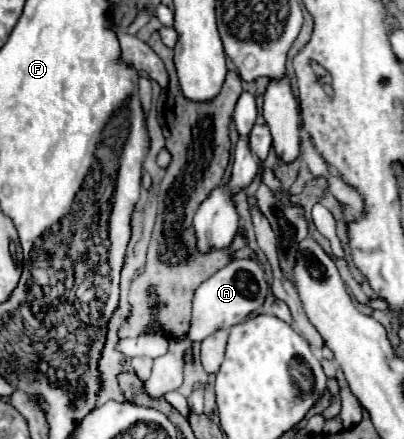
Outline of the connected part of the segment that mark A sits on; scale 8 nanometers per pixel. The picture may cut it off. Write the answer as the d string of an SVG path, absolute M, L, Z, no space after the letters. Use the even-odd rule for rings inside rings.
M232 260L228 266L218 270L212 278L198 286L192 302L192 320L188 338L192 342L202 342L206 336L222 328L232 328L242 322L254 310L264 304L268 294L268 284L264 278L264 268L256 260Z

